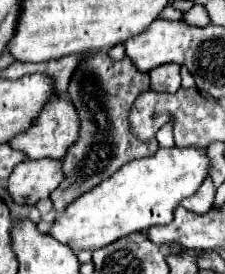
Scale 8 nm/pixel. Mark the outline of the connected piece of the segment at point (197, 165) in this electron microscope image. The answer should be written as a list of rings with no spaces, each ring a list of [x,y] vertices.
[[[160,149],[152,157],[124,165],[114,177],[72,201],[68,209],[54,219],[48,235],[78,253],[82,249],[100,249],[130,233],[142,233],[152,225],[166,225],[172,221],[176,205],[180,205],[184,197],[194,195],[204,177],[208,177],[206,149]]]

